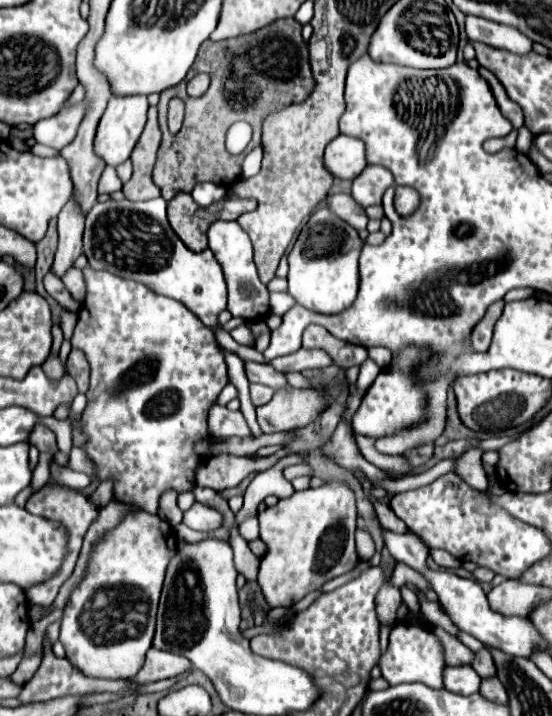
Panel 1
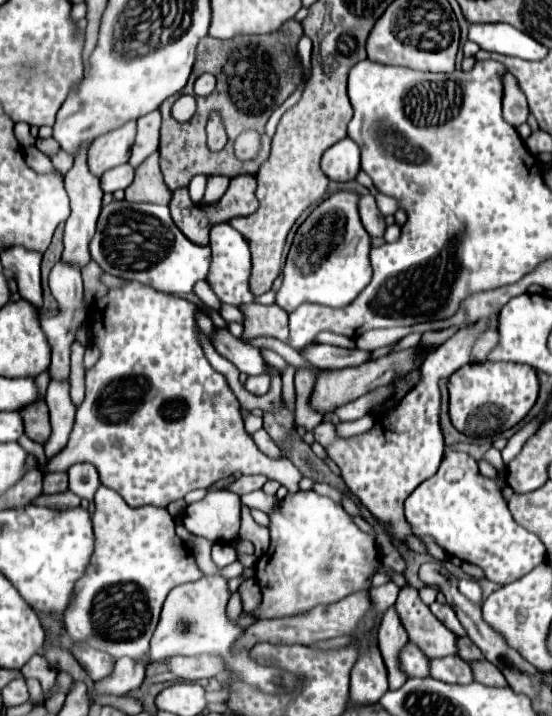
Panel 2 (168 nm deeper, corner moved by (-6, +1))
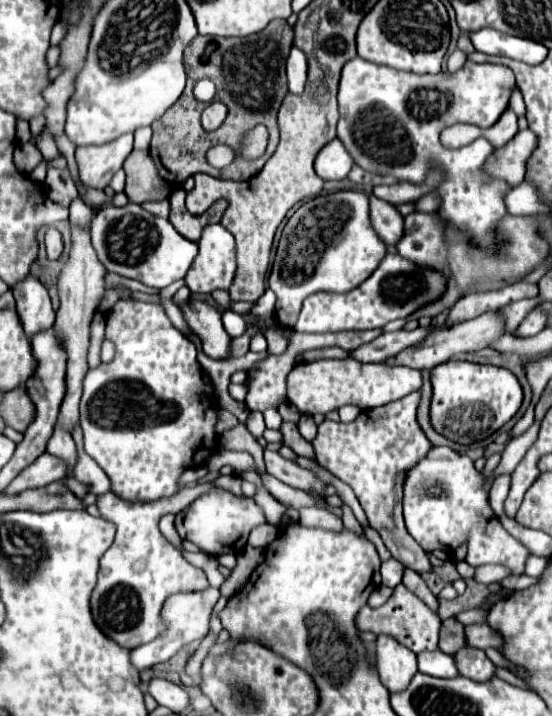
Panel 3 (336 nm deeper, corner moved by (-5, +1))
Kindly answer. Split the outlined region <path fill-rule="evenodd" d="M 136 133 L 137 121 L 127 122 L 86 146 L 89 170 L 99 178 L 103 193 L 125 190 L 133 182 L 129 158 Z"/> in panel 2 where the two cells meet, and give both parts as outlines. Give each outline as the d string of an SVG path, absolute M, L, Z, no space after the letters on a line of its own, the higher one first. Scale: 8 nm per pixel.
M137 121L127 122L108 134L98 136L86 146L88 167L92 174L101 178L107 170L129 163L136 133Z
M129 163L115 166L102 174L100 180L103 193L116 192L116 190L125 190L134 179L134 168Z

